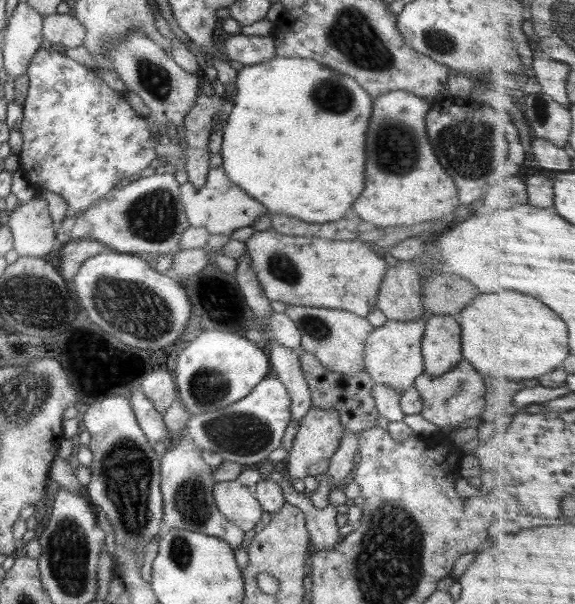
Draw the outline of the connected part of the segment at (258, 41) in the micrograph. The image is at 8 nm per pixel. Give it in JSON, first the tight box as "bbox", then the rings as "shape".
{"bbox":[225,32,276,66],"shape":[[[240,32],[225,41],[225,53],[231,62],[249,66],[275,58],[276,48],[271,36],[243,35]]]}

